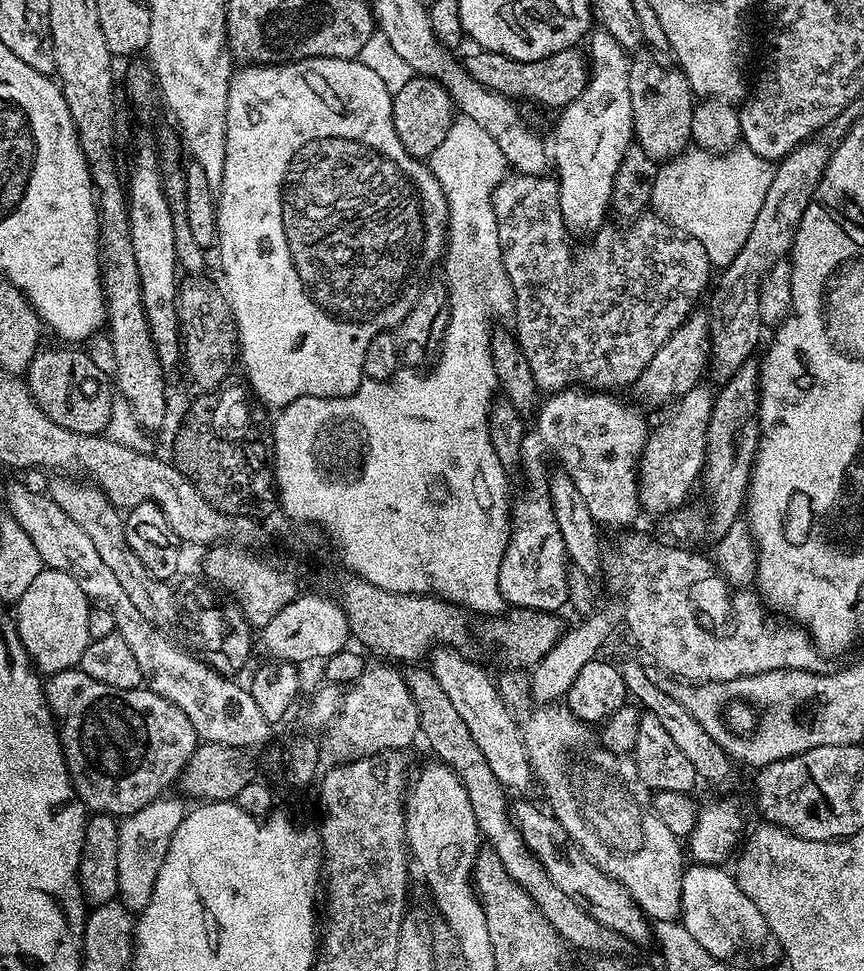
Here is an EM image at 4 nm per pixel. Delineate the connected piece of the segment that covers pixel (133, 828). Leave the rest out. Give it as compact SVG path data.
M167 799L152 800L146 806L142 806L142 810L119 821L118 900L133 914L143 912L144 907L150 902L158 870L162 870L166 850L170 850L170 838L174 838L174 830L178 830L186 811L183 799Z

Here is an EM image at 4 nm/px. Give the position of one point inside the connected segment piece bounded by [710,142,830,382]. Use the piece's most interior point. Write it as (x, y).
(735, 326)

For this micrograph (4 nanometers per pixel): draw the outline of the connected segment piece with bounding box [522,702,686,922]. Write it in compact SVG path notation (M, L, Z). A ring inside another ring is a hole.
M563 703L533 709L522 720L522 731L528 761L548 799L547 811L558 818L585 856L626 886L649 921L676 920L680 914L685 853L681 841L670 834L670 826L658 818L652 805L653 793L642 782L635 759L603 746L572 748L572 732L582 728L582 721Z

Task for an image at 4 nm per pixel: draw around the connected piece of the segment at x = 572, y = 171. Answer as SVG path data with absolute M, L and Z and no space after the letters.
M596 30L587 37L586 56L590 61L590 75L588 78L588 85L582 90L582 94L578 94L576 100L571 100L567 106L559 113L560 121L556 124L556 137L550 140L550 156L554 161L554 172L558 177L558 195L560 197L560 213L564 219L564 225L568 227L569 233L577 234L576 232L588 232L587 234L594 234L598 229L605 227L607 217L610 212L610 205L612 202L612 191L614 190L614 178L618 174L618 166L622 166L622 154L626 154L626 150L634 143L634 133L632 130L632 107L630 106L630 78L628 77L628 66L630 63L630 56L623 46L611 37L610 33L603 30Z

